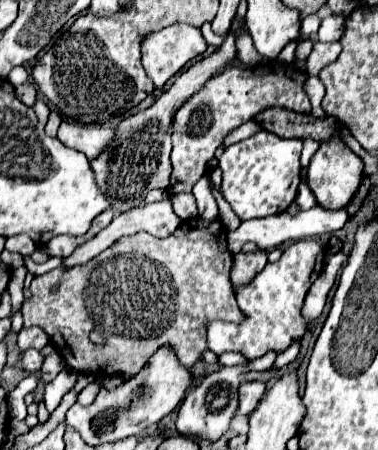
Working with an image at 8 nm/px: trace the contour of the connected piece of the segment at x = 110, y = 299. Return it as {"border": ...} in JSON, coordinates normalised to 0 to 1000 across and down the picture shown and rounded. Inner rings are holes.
{"border":[[[529,482],[492,487],[471,500],[471,509],[439,527],[418,531],[386,513],[365,513],[360,522],[323,527],[302,549],[286,549],[228,589],[201,589],[190,598],[164,602],[164,593],[90,616],[79,647],[85,664],[63,669],[58,700],[63,727],[111,727],[138,753],[153,789],[169,807],[196,824],[233,824],[254,838],[291,833],[360,833],[392,798],[434,767],[466,780],[471,802],[492,816],[513,807],[534,807],[534,780],[545,780],[545,718],[561,709],[630,718],[646,709],[635,682],[619,660],[619,642],[608,629],[614,598],[614,562],[603,558],[593,500],[582,491],[540,496]],[[138,633],[153,633],[153,647],[138,651]],[[259,727],[259,740],[280,749],[280,767],[238,762],[233,744]]]}

